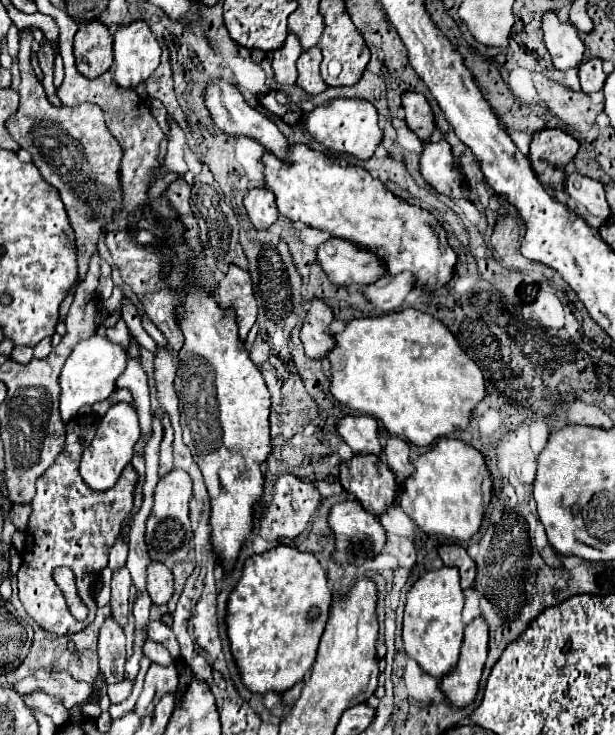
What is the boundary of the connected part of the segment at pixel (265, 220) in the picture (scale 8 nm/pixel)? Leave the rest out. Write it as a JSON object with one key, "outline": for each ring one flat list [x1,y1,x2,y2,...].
{"outline":[[268,189,248,191,248,195,244,197,244,207,254,229,268,229,278,219,274,193,270,193]]}

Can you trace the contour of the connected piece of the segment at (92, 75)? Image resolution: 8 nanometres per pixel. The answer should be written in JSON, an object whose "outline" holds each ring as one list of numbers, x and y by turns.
{"outline":[[102,21,80,25,74,37,74,55,78,71,88,79,96,79,110,69,114,61,112,35]]}

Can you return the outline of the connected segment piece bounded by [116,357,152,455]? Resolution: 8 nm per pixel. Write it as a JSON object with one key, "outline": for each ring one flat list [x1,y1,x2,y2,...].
{"outline":[[128,357,128,365,126,365,126,371,122,373,122,377,118,377,116,381,116,387,126,387,132,395,134,395,134,401,136,401,136,409,140,411,138,413,138,419,140,419,140,429,142,429,142,437,140,441,136,443,134,451,142,455,142,449,144,449,144,441,146,441,146,433,150,433,150,389,148,389,148,377,140,365,140,361]]}

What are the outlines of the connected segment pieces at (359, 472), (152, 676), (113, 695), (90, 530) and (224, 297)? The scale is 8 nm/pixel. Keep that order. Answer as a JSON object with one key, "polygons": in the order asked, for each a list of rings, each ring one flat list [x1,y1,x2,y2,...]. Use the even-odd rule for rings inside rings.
{"polygons":[[[356,453,350,461,342,461,338,479,340,485,374,515,384,513,396,501,400,489,390,467,372,455]],[[152,663,148,673,146,673,146,681,144,681,144,691,136,703,136,715,140,719,144,719,146,715,152,713,152,709,156,707,156,703,160,701,160,697,166,693,166,691,176,691,178,687,178,671,176,671,176,665,170,663,170,665,158,665,158,663]],[[120,681,120,683,114,683,114,685,108,685,108,697,110,697,110,703,122,703,128,699,130,691,132,691,134,683,132,681]],[[96,413,78,415,66,423,66,445,60,457,36,481,36,495,32,499,32,517,26,529,26,541,22,549,22,565,16,573,20,601,24,609,42,629,56,635,76,633,94,621,96,601,92,595,96,579,88,577,100,575,100,571,108,565,108,553,120,533,120,525,134,507,134,487,138,483,138,473,132,465,128,465,122,471,114,489,108,489,104,493,92,491,78,473,84,445,90,445,98,429,98,423,100,417],[58,565,66,565,68,569,72,569,76,577,78,595,88,607,88,615,84,621,76,621,70,615,62,591,52,579,52,571]],[[232,265,232,269,228,269,224,279,220,281,220,287,216,291,216,301,220,309,234,309,236,323,240,329,240,339,246,341,246,335,252,329,258,313,250,275,240,267]]]}

